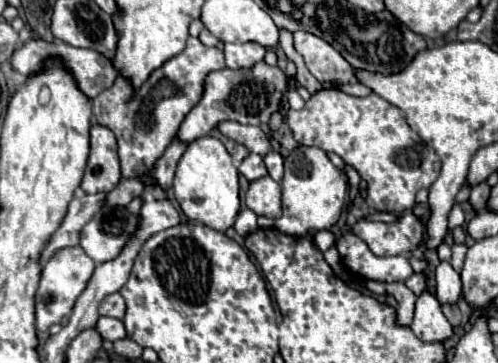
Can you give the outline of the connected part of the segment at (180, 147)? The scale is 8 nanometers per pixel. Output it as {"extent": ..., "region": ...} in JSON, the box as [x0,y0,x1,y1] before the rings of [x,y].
{"extent":[153,140,187,190],"region":[[[175,140],[167,150],[165,154],[159,158],[159,162],[155,164],[155,170],[153,170],[153,178],[159,182],[159,186],[163,186],[163,190],[167,190],[173,182],[173,176],[175,176],[175,168],[177,168],[177,162],[179,158],[185,154],[187,150],[187,142],[181,142],[181,140]]]}

